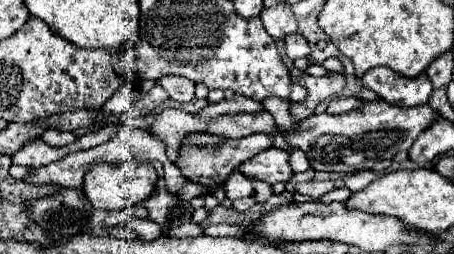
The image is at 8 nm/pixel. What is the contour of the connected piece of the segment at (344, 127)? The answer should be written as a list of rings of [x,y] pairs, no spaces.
[[[270,97],[264,101],[266,111],[270,111],[280,127],[284,139],[292,149],[302,149],[316,171],[332,171],[332,173],[356,173],[362,169],[372,169],[372,163],[382,159],[392,159],[398,151],[408,151],[416,141],[422,129],[426,129],[436,111],[428,105],[418,107],[396,107],[386,101],[366,103],[358,111],[350,111],[344,115],[310,115],[308,119],[294,121],[290,113],[290,103],[286,99]]]

